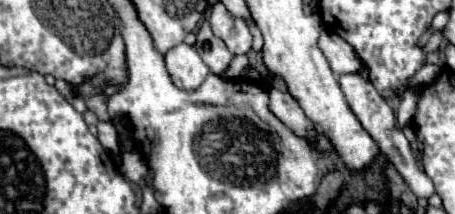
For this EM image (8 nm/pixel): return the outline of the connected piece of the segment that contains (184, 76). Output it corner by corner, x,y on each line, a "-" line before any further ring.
177,44
175,48
171,48
165,54
165,64
175,86
183,90
199,88
199,84
209,74
209,68
205,66
205,62
197,54
197,50
189,44

